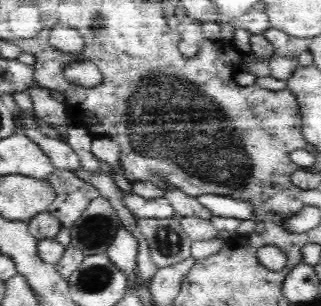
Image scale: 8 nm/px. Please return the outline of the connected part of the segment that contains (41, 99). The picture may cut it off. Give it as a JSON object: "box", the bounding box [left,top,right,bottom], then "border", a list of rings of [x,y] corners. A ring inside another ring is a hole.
{"box":[29,82,68,136],"border":[[[34,82],[33,87],[29,88],[33,102],[34,115],[48,125],[52,125],[60,135],[67,136],[68,134],[68,116],[67,107],[52,99],[50,89],[44,88]]]}

